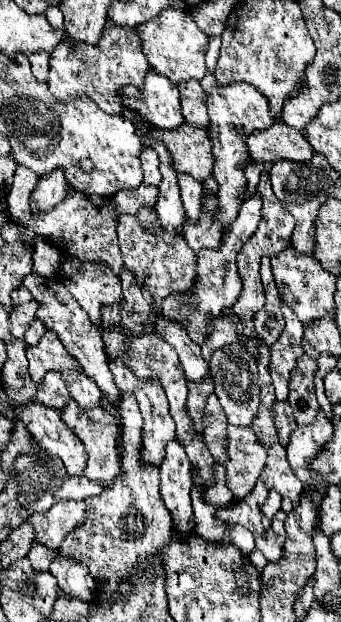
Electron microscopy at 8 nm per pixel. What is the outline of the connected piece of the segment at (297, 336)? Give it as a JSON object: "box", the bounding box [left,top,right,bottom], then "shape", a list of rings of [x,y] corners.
{"box":[270,300,304,400],"shape":[[[282,300],[282,314],[286,320],[284,332],[280,334],[280,340],[276,340],[270,346],[270,376],[276,388],[276,398],[286,400],[288,396],[288,382],[290,382],[290,372],[296,368],[298,356],[304,356],[302,348],[302,337],[304,332],[303,324],[298,320],[294,310]]]}

